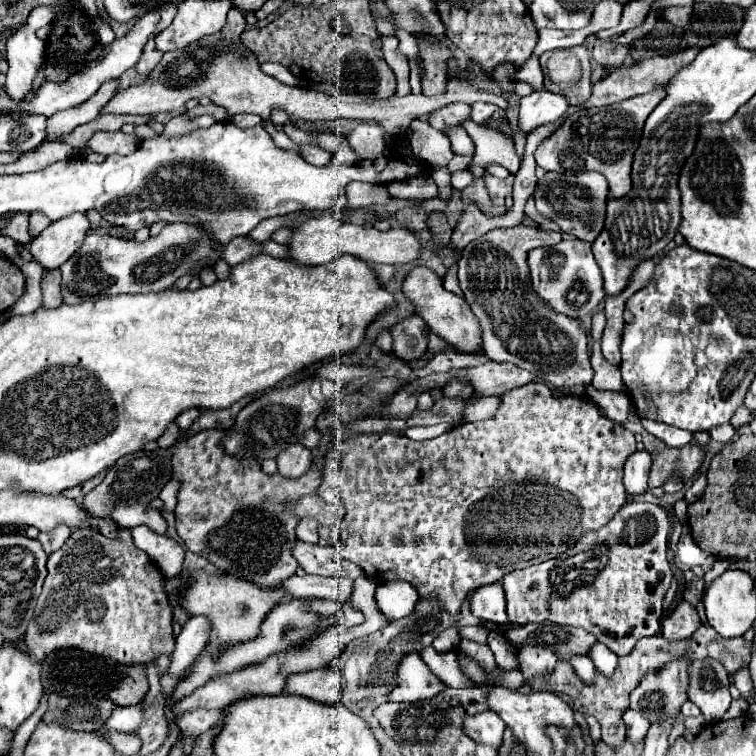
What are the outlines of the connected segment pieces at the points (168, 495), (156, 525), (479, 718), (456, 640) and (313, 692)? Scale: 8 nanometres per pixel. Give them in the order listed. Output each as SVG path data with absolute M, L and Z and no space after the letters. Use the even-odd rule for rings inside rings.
M170 480L162 492L160 492L160 500L162 500L162 512L172 512L176 506L176 494L178 494L178 482Z
M116 502L112 510L112 518L118 522L120 528L134 528L140 524L146 524L158 534L166 534L166 520L158 510L154 510L148 504L128 504L128 502Z
M480 712L474 716L466 716L462 722L462 728L468 738L472 738L476 744L488 744L496 750L502 746L502 734L506 730L506 724L498 714Z
M452 626L452 628L442 630L442 632L434 638L432 646L436 648L436 652L448 652L448 650L454 650L456 644L460 644L460 640L462 640L462 638L460 638L458 628Z
M332 666L294 674L288 678L288 686L284 692L300 694L322 704L336 704L342 696L342 674Z

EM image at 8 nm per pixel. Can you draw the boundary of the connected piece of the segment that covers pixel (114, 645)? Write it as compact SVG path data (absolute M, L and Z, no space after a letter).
M74 530L72 536L68 538L66 546L58 552L54 552L50 558L48 558L48 576L46 576L46 582L44 582L44 588L42 588L42 594L38 598L38 604L36 604L36 610L34 610L34 618L32 622L28 624L28 630L26 630L26 644L28 644L28 652L30 656L40 662L46 654L50 654L52 650L58 650L58 648L80 648L80 650L86 650L86 652L92 652L92 654L98 654L98 656L106 656L106 658L112 658L120 664L150 664L154 658L158 658L160 654L170 654L174 652L174 636L172 636L172 610L170 610L170 604L168 604L168 598L164 596L164 586L162 586L162 572L160 568L156 566L156 562L152 562L152 558L138 550L134 546L134 542L130 542L130 530L122 530L120 538L116 540L106 540L106 536L98 534L98 530Z

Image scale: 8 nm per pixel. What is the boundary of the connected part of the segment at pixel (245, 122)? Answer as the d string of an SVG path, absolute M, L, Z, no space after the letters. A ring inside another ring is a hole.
M238 114L232 118L232 123L240 128L252 127L254 124L260 124L260 116L254 116L254 114Z

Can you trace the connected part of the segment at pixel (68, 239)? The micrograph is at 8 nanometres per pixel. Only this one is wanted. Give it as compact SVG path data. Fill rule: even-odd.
M70 214L56 222L52 222L38 238L30 242L30 252L34 260L46 268L60 268L62 262L70 258L84 242L86 232L90 230L90 222L86 214Z

